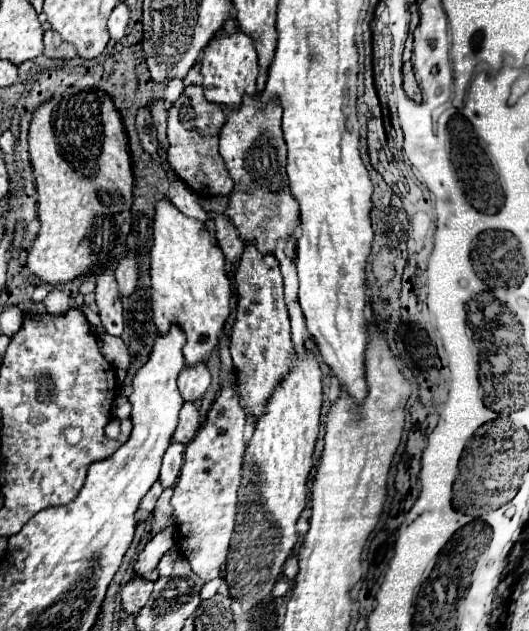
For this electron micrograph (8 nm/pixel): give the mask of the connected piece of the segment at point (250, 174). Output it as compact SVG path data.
M251 97L241 107L231 107L219 133L219 153L235 183L225 215L231 217L243 241L255 241L261 253L273 253L275 241L287 239L299 217L299 207L285 175L287 147L281 133L281 107L273 103L261 109Z

